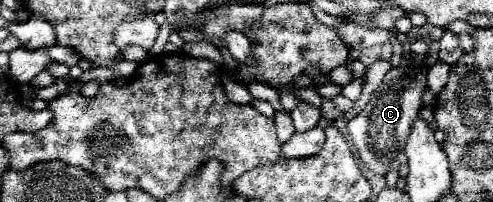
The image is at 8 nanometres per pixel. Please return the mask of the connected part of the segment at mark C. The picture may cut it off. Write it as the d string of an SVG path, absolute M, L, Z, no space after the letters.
M429 24L429 48L423 54L423 60L421 60L423 64L417 64L417 28L411 28L407 32L407 40L403 42L403 62L399 64L399 68L391 68L385 74L383 84L373 92L365 110L347 122L349 138L359 152L359 158L363 160L363 164L369 170L373 170L379 176L383 176L391 168L399 168L403 162L407 162L403 146L407 142L413 118L417 118L417 114L423 106L421 104L421 92L427 86L425 82L427 82L429 66L435 64L437 59L439 60L437 51L439 53L440 41L437 42L433 36L433 32L437 32L437 30L439 28L433 28Z

